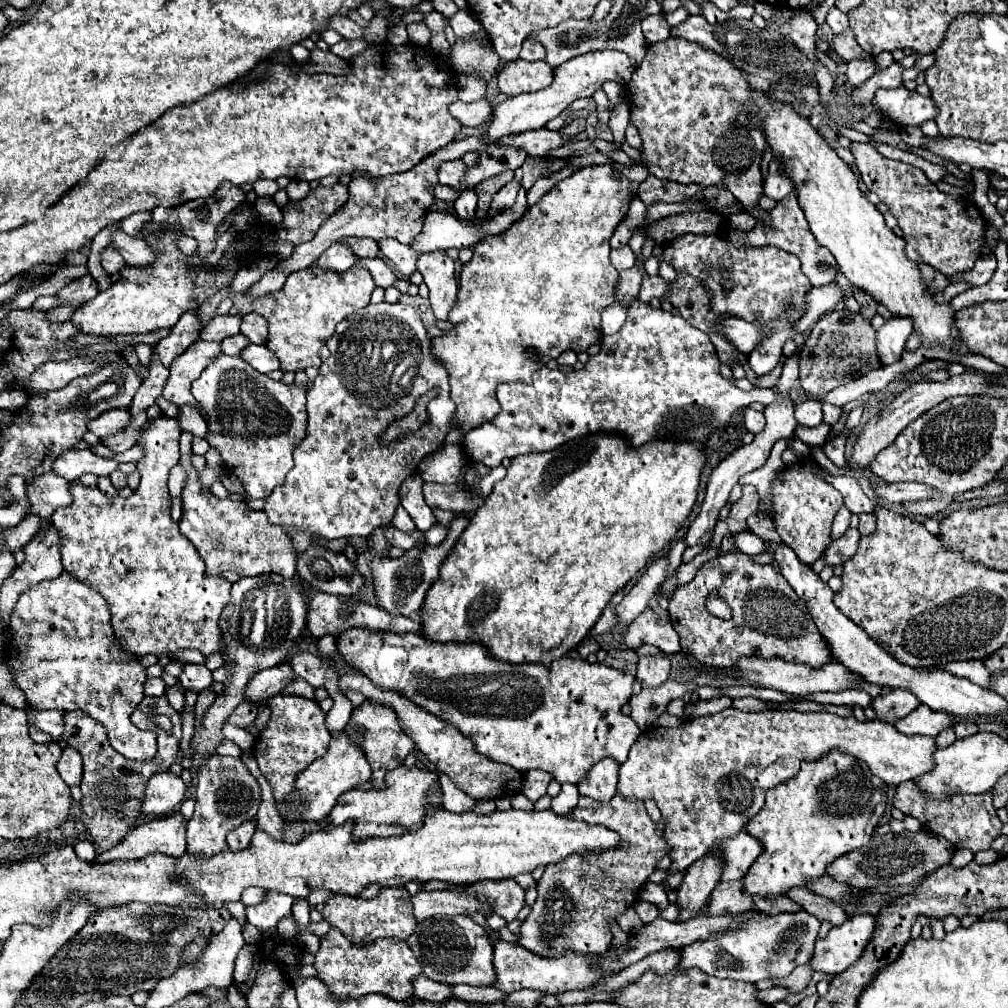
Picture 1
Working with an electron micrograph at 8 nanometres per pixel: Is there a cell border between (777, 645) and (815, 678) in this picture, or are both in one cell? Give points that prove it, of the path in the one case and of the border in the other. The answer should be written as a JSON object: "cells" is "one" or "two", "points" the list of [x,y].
{"cells":"two","points":[[732,667],[733,663],[736,663],[744,656],[779,658],[789,661],[789,663],[808,665],[813,669],[820,669],[834,660]]}

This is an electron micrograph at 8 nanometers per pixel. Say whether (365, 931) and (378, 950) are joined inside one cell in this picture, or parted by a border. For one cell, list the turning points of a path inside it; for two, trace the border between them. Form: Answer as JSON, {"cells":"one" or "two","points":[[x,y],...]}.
{"cells":"two","points":[[333,927],[337,927],[349,941],[353,941],[357,945],[366,945],[376,941],[378,938],[395,938],[399,941],[406,941]]}

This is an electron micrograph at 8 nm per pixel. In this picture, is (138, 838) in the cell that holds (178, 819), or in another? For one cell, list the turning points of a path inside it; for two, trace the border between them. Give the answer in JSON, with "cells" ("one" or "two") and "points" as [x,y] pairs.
{"cells":"one","points":[[148,834]]}

